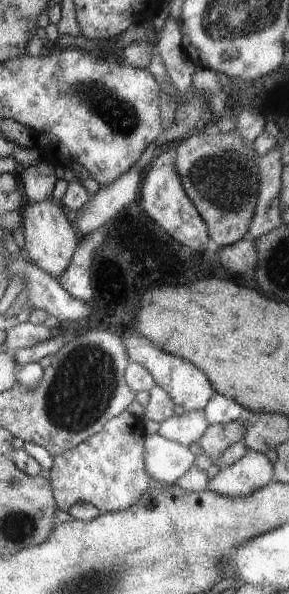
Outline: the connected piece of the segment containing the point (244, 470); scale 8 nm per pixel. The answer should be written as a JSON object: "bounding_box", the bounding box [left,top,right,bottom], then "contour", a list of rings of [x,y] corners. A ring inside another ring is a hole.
{"bounding_box":[205,450,272,497],"contour":[[[248,450],[232,465],[220,468],[205,489],[228,497],[245,496],[272,481],[272,464],[263,453]]]}

